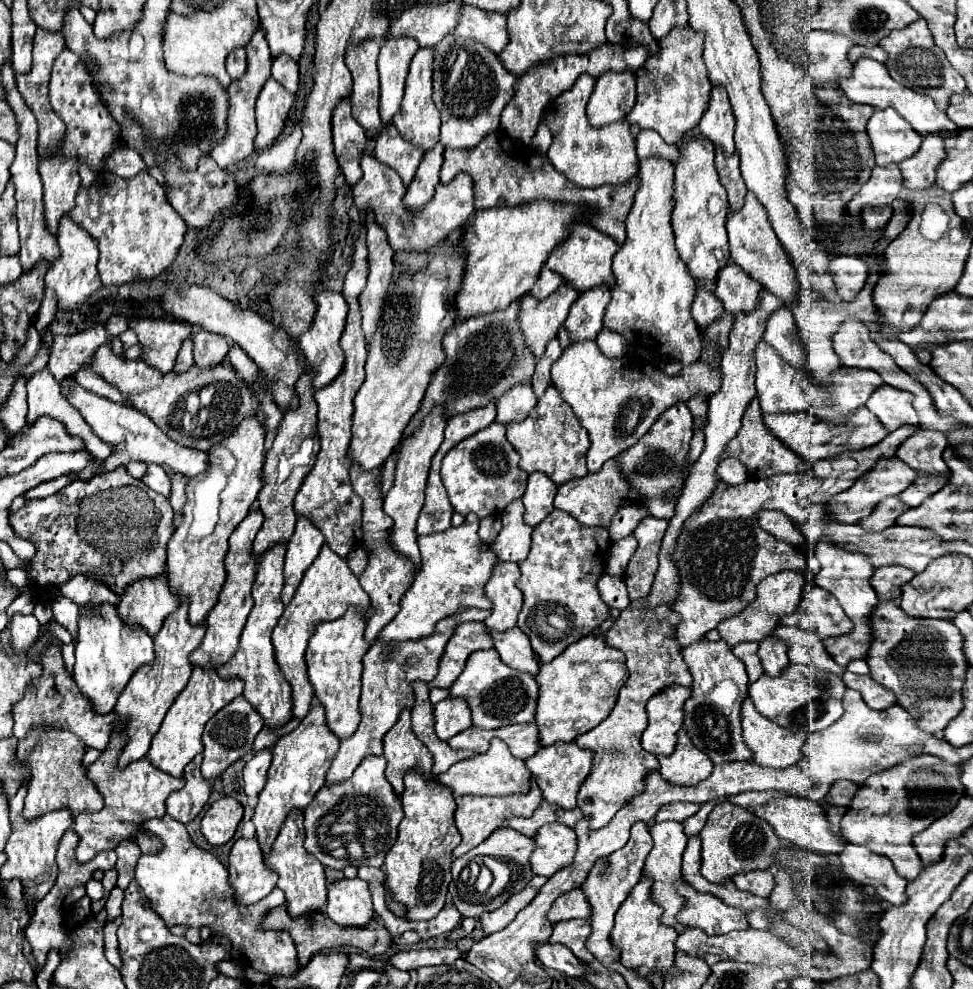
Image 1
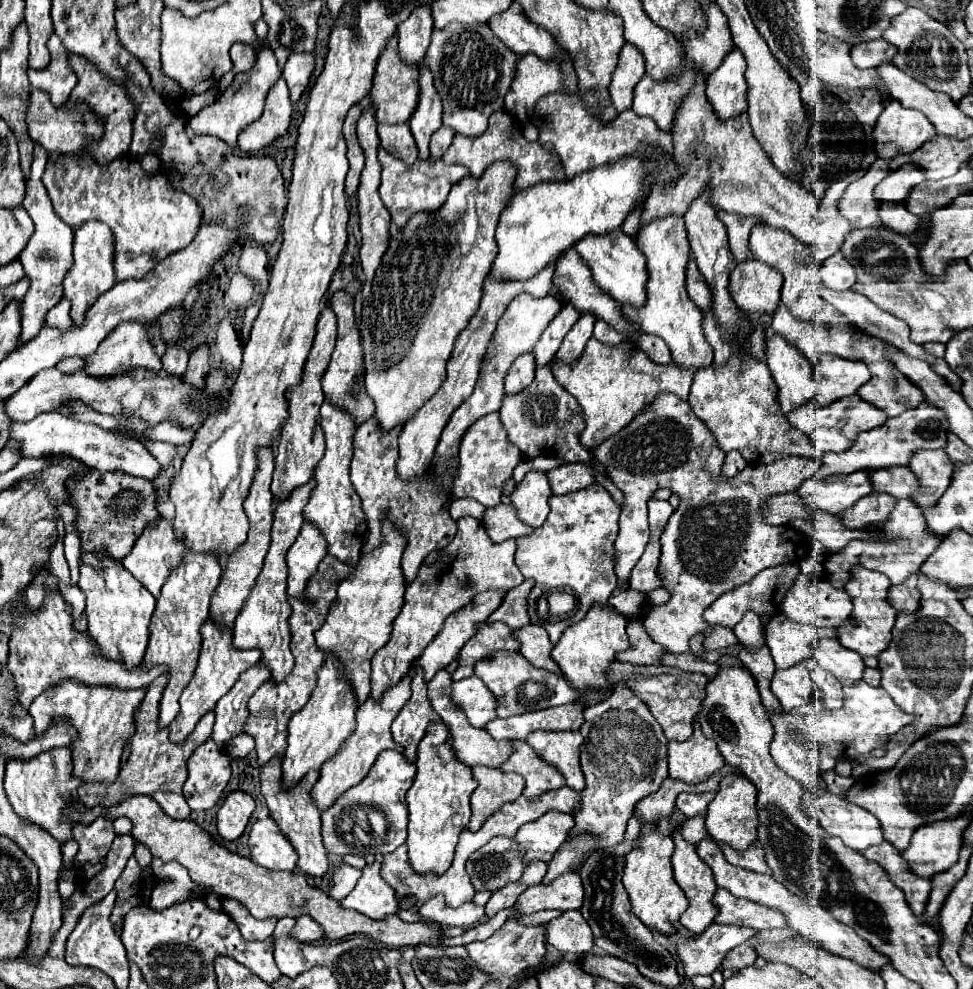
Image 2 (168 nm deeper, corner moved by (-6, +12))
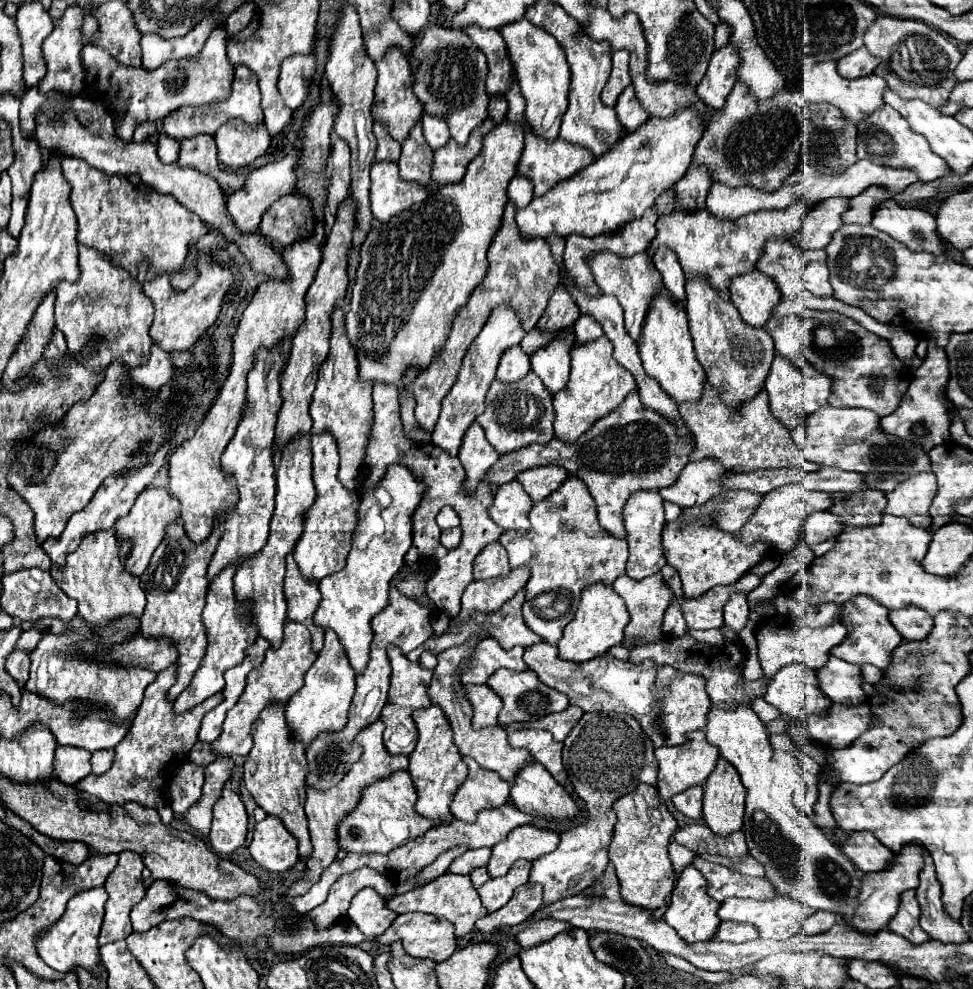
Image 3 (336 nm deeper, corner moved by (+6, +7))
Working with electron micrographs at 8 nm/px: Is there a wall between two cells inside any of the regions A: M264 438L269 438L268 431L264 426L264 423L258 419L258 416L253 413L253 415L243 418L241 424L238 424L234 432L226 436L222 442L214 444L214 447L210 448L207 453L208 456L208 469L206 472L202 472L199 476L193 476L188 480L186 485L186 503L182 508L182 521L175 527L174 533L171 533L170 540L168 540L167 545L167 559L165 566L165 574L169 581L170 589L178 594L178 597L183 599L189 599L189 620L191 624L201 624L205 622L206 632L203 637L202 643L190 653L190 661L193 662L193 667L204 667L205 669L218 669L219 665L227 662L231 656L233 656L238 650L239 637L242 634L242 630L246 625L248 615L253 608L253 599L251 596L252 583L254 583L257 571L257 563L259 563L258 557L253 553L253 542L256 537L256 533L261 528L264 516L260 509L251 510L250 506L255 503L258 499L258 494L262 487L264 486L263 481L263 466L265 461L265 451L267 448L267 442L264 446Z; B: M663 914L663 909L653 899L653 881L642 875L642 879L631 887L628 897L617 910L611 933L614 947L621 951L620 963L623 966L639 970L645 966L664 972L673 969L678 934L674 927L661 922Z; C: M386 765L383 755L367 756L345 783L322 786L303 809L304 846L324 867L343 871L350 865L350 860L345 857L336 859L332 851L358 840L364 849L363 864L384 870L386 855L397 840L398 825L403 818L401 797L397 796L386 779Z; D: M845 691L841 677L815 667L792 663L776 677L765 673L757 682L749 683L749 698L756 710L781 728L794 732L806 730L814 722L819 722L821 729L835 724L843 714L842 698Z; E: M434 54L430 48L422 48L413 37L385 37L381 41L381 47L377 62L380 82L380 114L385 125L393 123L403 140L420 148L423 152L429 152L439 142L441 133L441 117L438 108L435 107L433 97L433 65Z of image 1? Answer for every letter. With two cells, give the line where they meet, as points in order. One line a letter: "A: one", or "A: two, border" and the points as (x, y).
A: two, border (250, 509), (229, 535), (224, 560), (224, 581), (205, 621)
B: one
C: one
D: one
E: two, border (420, 46), (410, 60), (404, 80), (403, 95), (398, 111), (392, 116), (391, 122)

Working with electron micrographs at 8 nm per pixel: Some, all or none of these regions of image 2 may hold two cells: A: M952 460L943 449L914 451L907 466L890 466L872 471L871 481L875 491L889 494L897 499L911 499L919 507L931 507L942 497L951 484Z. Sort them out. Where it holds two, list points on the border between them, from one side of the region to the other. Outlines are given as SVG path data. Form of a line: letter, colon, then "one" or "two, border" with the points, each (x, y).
A: two, border (906, 466), (911, 470), (919, 483), (911, 498)

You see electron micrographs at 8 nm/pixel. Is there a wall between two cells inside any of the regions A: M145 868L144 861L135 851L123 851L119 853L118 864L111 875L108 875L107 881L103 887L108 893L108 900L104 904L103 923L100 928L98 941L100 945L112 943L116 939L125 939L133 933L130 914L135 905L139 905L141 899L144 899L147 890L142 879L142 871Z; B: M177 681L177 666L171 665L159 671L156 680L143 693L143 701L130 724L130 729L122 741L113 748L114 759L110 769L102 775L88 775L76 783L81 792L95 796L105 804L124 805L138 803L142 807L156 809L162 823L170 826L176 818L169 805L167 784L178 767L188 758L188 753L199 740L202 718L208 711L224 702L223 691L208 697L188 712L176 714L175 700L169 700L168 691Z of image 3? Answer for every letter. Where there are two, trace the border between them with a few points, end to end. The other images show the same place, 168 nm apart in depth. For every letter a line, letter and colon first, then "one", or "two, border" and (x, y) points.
A: one
B: one

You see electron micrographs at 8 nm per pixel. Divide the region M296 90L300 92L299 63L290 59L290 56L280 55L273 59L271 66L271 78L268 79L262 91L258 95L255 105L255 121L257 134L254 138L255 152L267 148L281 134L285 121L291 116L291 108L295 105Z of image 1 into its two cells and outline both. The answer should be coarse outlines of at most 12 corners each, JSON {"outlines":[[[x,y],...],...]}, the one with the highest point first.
{"outlines":[[[273,59],[271,78],[293,96],[300,92],[299,63]],[[269,78],[255,105],[255,152],[281,134],[295,96]]]}

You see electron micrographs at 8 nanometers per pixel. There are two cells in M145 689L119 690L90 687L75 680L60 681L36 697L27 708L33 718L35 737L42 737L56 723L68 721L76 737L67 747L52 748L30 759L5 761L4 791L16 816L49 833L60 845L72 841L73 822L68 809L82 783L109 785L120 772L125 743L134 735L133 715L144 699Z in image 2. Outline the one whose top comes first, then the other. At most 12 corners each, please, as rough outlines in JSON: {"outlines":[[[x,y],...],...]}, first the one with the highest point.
{"outlines":[[[60,681],[27,708],[35,737],[68,721],[72,776],[120,772],[145,689]],[[71,751],[5,761],[16,816],[72,841]]]}

